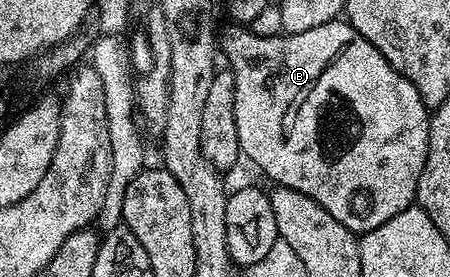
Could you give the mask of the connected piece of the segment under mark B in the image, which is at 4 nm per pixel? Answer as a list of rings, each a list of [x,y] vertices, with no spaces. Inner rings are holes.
[[[335,21],[316,25],[316,29],[304,29],[304,33],[277,33],[278,35],[253,35],[253,30],[243,29],[241,26],[231,26],[226,36],[221,36],[220,51],[226,54],[229,70],[236,77],[236,133],[240,133],[240,149],[245,158],[250,158],[264,174],[271,180],[271,184],[296,189],[312,201],[324,205],[340,225],[355,233],[374,231],[384,221],[396,217],[404,209],[408,209],[415,202],[418,193],[420,173],[428,157],[428,141],[430,140],[431,112],[424,105],[420,93],[416,93],[416,85],[405,79],[400,73],[388,65],[388,61],[368,42],[349,22]]]

